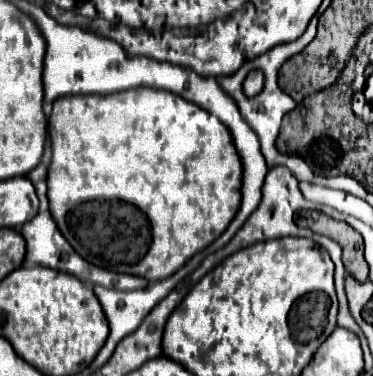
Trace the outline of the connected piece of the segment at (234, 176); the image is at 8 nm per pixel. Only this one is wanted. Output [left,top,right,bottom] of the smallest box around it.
[48,87,242,281]

